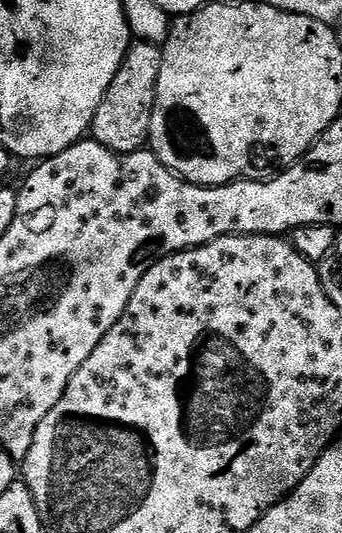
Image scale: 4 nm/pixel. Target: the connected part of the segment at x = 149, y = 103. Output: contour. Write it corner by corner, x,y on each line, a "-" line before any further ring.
135,40
121,62
121,70
113,78
101,106
89,129
90,135
101,146
114,152
138,152
151,139
151,123
155,109
157,82
161,74
163,49
158,44

